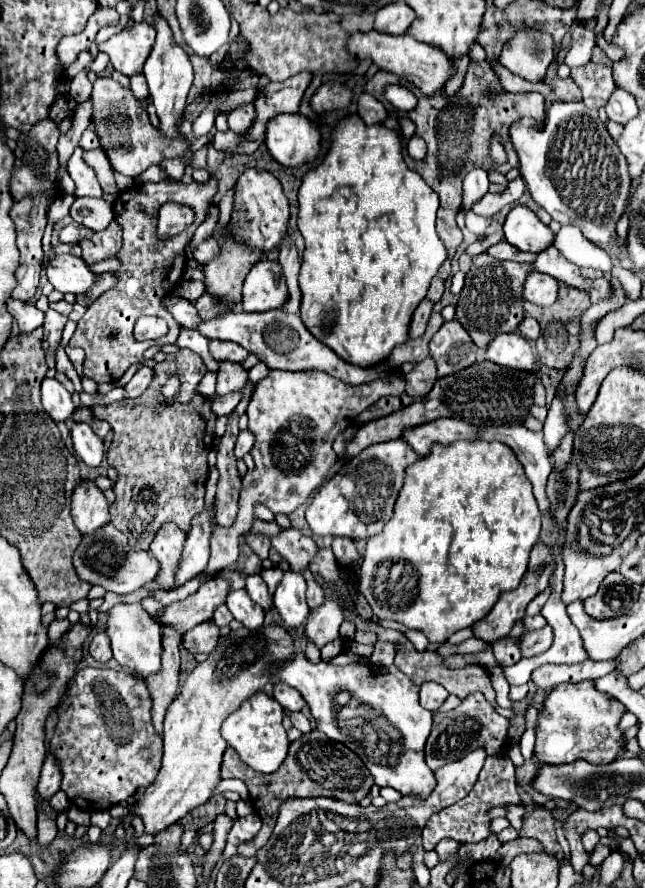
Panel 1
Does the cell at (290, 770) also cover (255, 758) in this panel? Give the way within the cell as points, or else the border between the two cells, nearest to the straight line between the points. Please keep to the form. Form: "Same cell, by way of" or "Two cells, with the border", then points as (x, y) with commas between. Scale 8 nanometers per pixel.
Two cells, with the border (229, 745), (236, 750), (242, 762), (248, 764), (250, 768), (264, 774), (271, 774), (276, 772), (285, 762), (291, 743)

